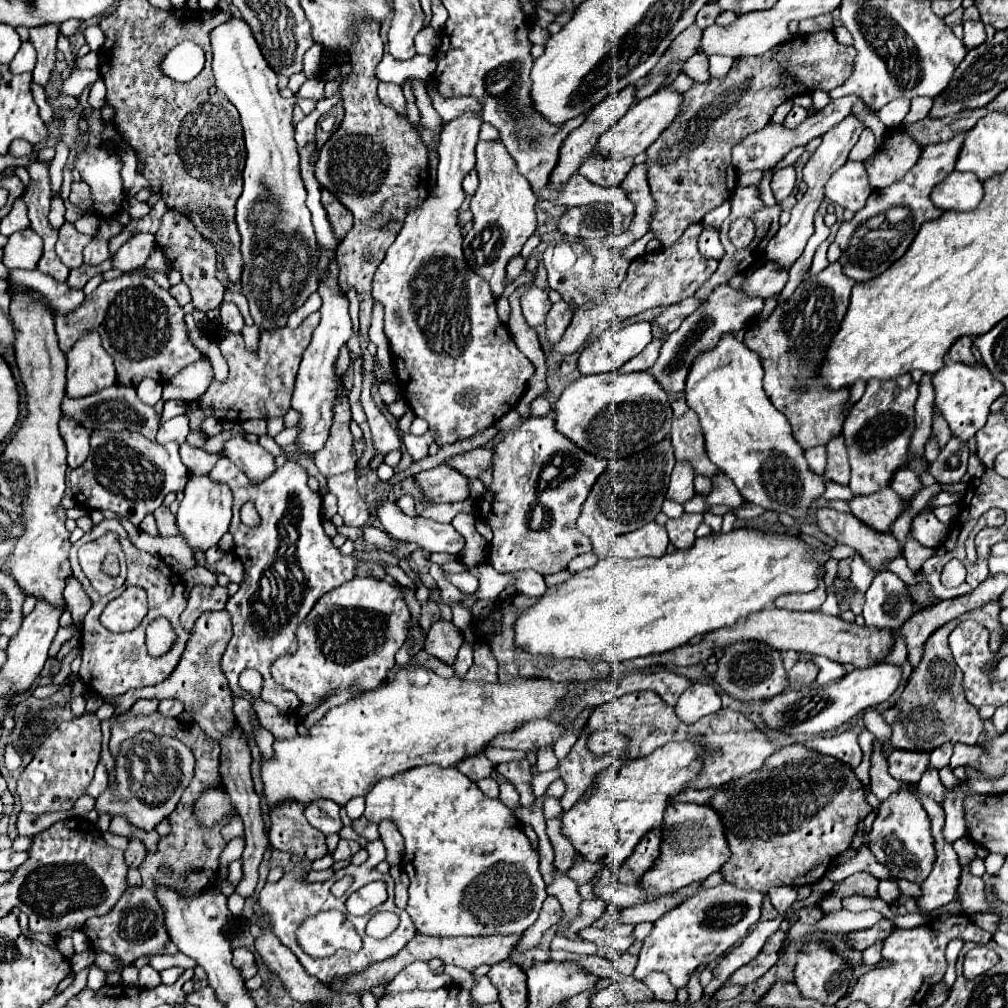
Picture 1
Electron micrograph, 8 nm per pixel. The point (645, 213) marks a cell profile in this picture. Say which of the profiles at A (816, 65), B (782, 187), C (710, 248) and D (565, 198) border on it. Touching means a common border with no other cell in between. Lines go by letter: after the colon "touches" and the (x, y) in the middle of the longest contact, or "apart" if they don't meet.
A: touches (651, 195)
B: apart
C: apart
D: touches (628, 199)

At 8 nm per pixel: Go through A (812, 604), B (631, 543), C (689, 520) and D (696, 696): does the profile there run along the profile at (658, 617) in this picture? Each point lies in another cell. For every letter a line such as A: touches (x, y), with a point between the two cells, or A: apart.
A: touches (801, 592)
B: touches (647, 556)
C: touches (689, 547)
D: apart

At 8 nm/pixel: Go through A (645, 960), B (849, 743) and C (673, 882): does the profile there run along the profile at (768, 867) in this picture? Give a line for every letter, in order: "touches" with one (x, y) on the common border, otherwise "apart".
A: touches (745, 888)
B: touches (821, 752)
C: touches (724, 834)

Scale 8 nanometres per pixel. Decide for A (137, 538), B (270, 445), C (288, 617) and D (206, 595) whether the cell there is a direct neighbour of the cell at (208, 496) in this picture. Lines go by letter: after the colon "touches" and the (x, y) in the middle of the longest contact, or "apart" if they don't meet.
A: touches (185, 542)
B: apart
C: touches (232, 497)
D: apart

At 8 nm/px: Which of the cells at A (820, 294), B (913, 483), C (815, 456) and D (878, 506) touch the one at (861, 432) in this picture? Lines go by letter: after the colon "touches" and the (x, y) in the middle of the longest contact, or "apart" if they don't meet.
A: touches (842, 425)
B: touches (892, 477)
C: apart
D: touches (872, 493)

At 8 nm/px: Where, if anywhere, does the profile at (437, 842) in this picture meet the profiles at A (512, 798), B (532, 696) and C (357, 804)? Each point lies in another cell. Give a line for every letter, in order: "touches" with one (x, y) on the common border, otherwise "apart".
A: touches (505, 805)
B: touches (408, 770)
C: touches (364, 805)

